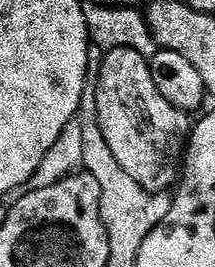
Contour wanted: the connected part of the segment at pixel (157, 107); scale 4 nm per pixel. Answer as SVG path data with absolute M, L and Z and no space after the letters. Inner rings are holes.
M117 48L107 51L101 56L102 64L98 67L98 84L93 84L96 93L96 113L98 114L98 130L108 145L112 157L140 185L151 193L166 193L179 182L180 172L184 167L184 156L188 146L192 119L185 111L178 111L156 89L152 81L148 59L130 48Z

